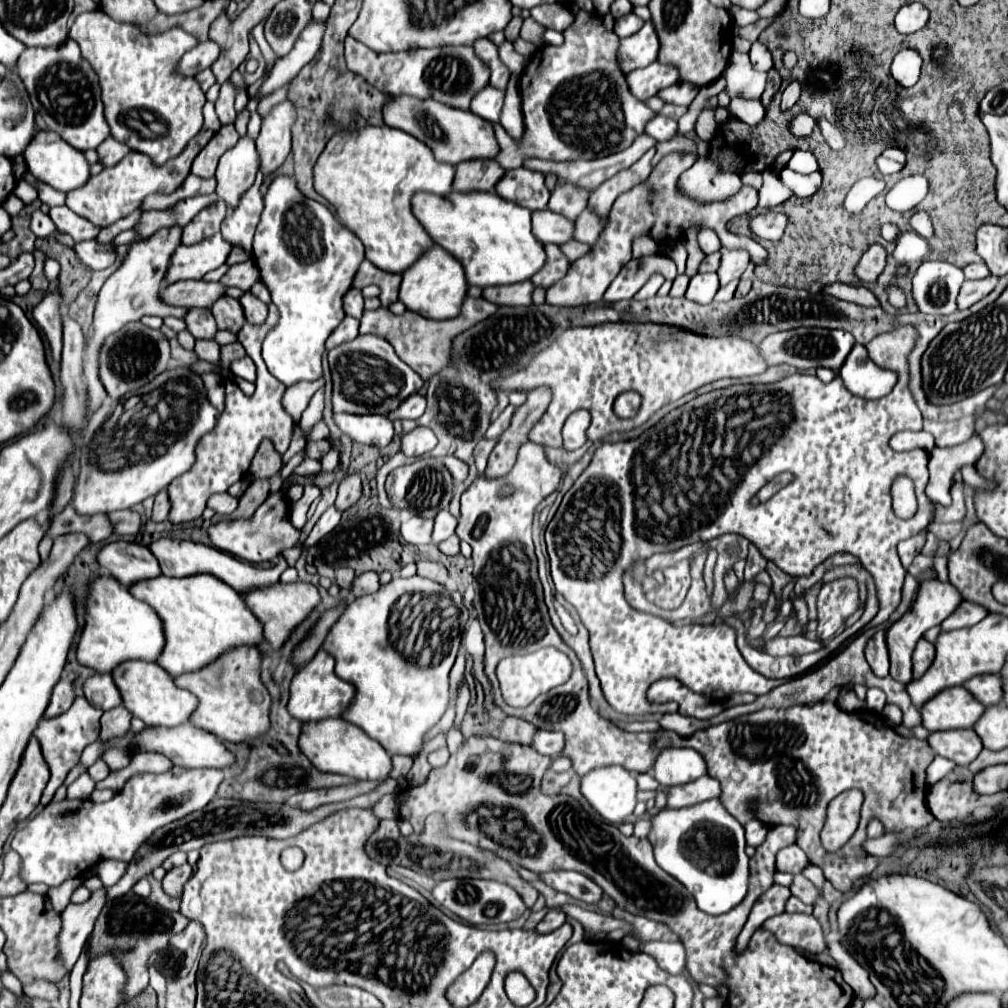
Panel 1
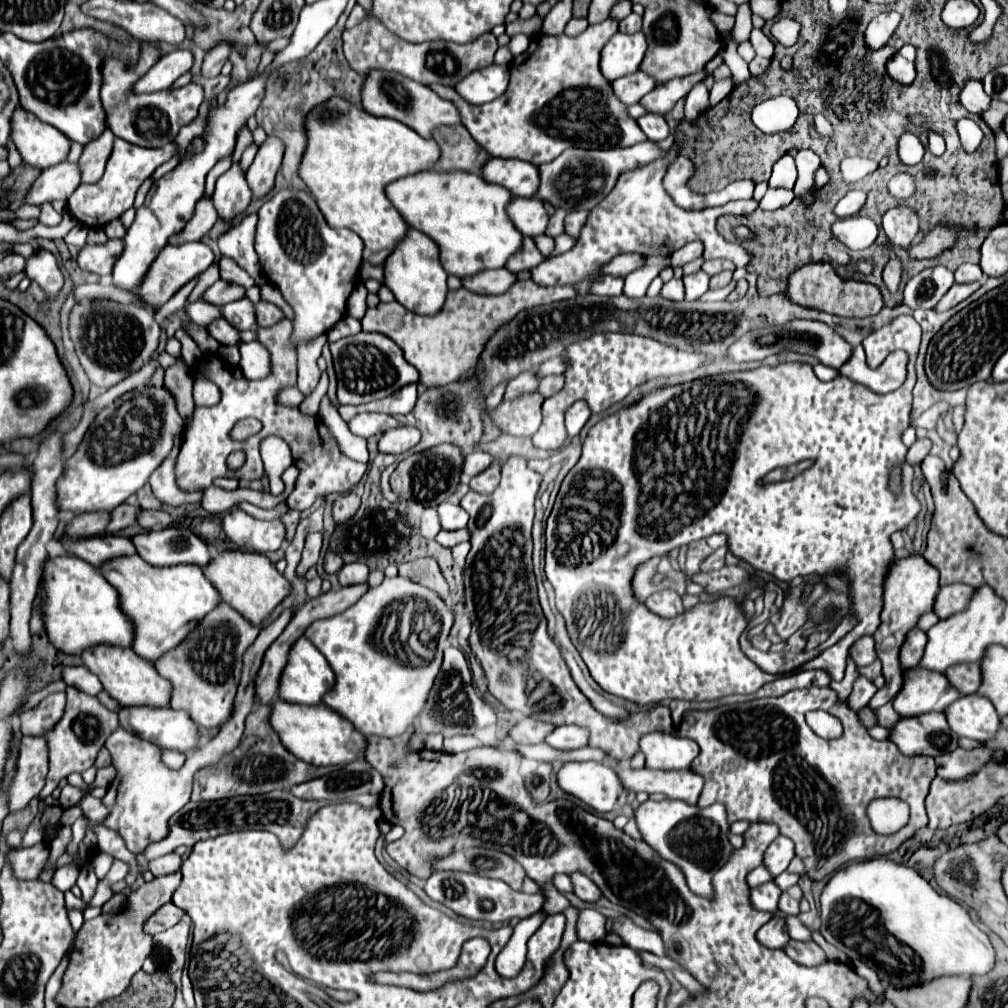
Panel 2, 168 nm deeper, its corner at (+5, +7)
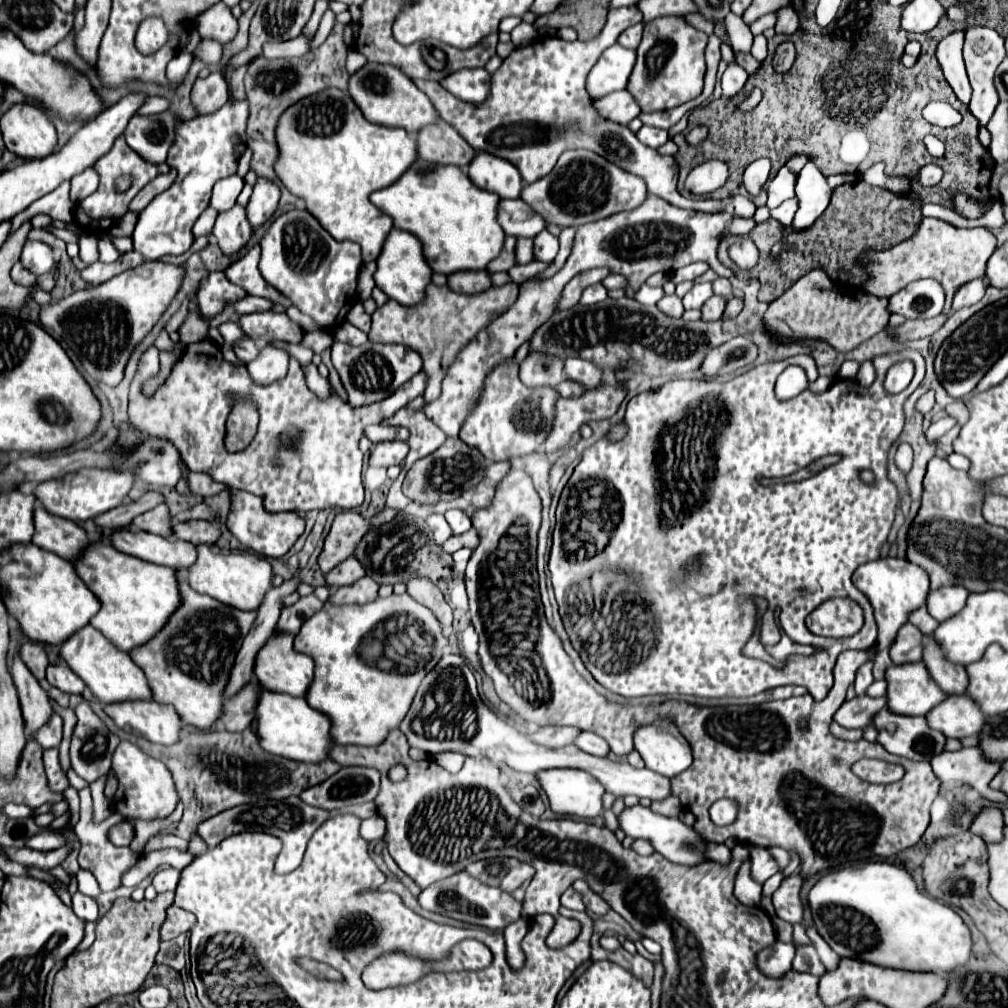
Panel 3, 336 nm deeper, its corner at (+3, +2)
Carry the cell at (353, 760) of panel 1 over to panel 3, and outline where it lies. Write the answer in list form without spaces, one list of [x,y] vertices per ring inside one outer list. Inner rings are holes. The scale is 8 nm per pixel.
[[[266,689],[262,691],[262,703],[258,705],[254,729],[258,731],[262,747],[272,755],[282,755],[300,763],[322,763],[330,757],[330,751],[336,745],[330,727],[330,719],[314,711],[306,699],[290,699],[290,695],[274,695]]]

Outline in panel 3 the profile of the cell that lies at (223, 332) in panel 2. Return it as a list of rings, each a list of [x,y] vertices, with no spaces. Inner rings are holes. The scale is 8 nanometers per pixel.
[[[242,337],[234,343],[234,353],[238,355],[238,359],[242,359],[244,363],[250,363],[250,359],[254,359],[258,355],[258,345],[250,339],[250,337]]]

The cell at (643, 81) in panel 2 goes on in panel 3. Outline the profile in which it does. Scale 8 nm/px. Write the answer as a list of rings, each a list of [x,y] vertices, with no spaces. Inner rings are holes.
[[[628,89],[610,93],[596,101],[596,107],[606,119],[614,119],[616,123],[630,123],[634,117],[640,115],[640,105]]]

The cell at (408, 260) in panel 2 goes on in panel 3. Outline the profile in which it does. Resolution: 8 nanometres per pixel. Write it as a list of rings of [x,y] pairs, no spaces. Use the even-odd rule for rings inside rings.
[[[392,229],[390,235],[386,237],[382,255],[378,257],[378,269],[374,273],[376,287],[382,289],[390,299],[402,303],[404,307],[414,307],[420,305],[426,299],[426,287],[432,283],[432,267],[428,265],[424,253],[422,253],[422,243],[416,235],[400,229]]]

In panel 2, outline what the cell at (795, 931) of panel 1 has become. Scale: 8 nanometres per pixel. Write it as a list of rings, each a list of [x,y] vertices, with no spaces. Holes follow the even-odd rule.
[[[772,918],[770,922],[766,922],[760,930],[758,930],[758,934],[756,934],[756,938],[758,938],[758,942],[762,944],[762,946],[766,946],[766,948],[784,948],[786,944],[788,944],[788,940],[790,940],[790,936],[788,936],[788,932],[786,932],[786,926],[784,926],[784,922],[780,920],[780,918]]]

